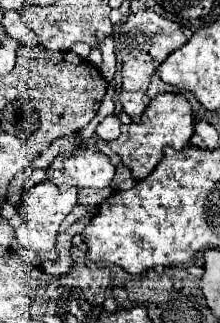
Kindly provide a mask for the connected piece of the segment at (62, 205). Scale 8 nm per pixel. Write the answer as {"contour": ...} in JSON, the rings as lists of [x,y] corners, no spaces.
{"contour":[[[42,181],[24,191],[22,205],[20,205],[20,215],[24,217],[24,223],[22,223],[20,231],[26,235],[26,241],[30,241],[30,247],[38,253],[40,259],[52,259],[52,261],[58,259],[58,253],[54,247],[56,237],[58,237],[58,227],[64,221],[64,217],[72,211],[72,207],[76,205],[76,195],[78,195],[76,187],[72,187],[68,191],[60,191],[50,181]]]}

